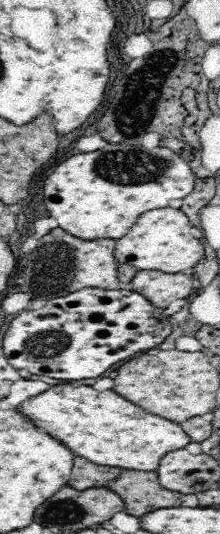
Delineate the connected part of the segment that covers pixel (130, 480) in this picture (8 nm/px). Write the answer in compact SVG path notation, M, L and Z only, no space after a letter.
M123 470L113 482L107 482L107 488L117 492L125 500L125 512L135 516L141 516L145 508L176 507L183 502L183 493L161 488L157 472Z

